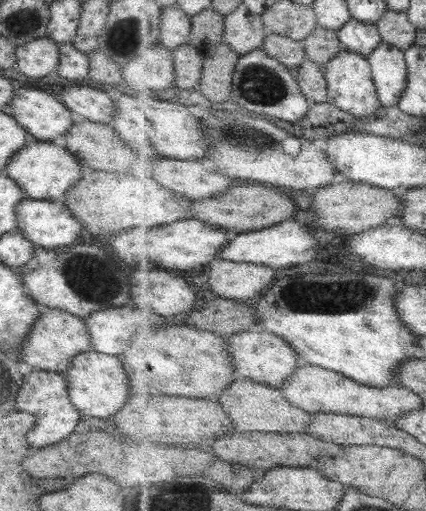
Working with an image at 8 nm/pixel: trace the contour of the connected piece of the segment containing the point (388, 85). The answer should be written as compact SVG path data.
M382 41L368 58L382 105L396 105L401 101L409 82L405 50Z

